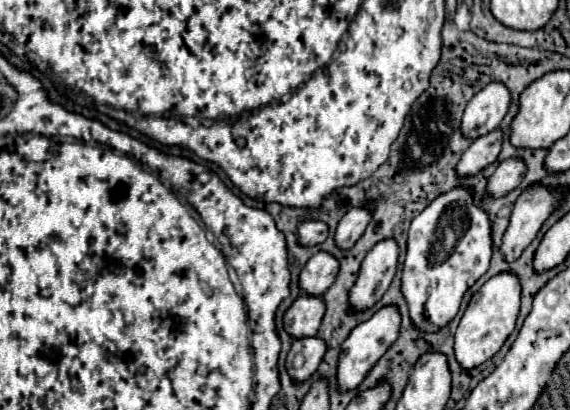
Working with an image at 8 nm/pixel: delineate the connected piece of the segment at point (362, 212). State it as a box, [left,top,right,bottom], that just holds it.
[335,202,373,248]

